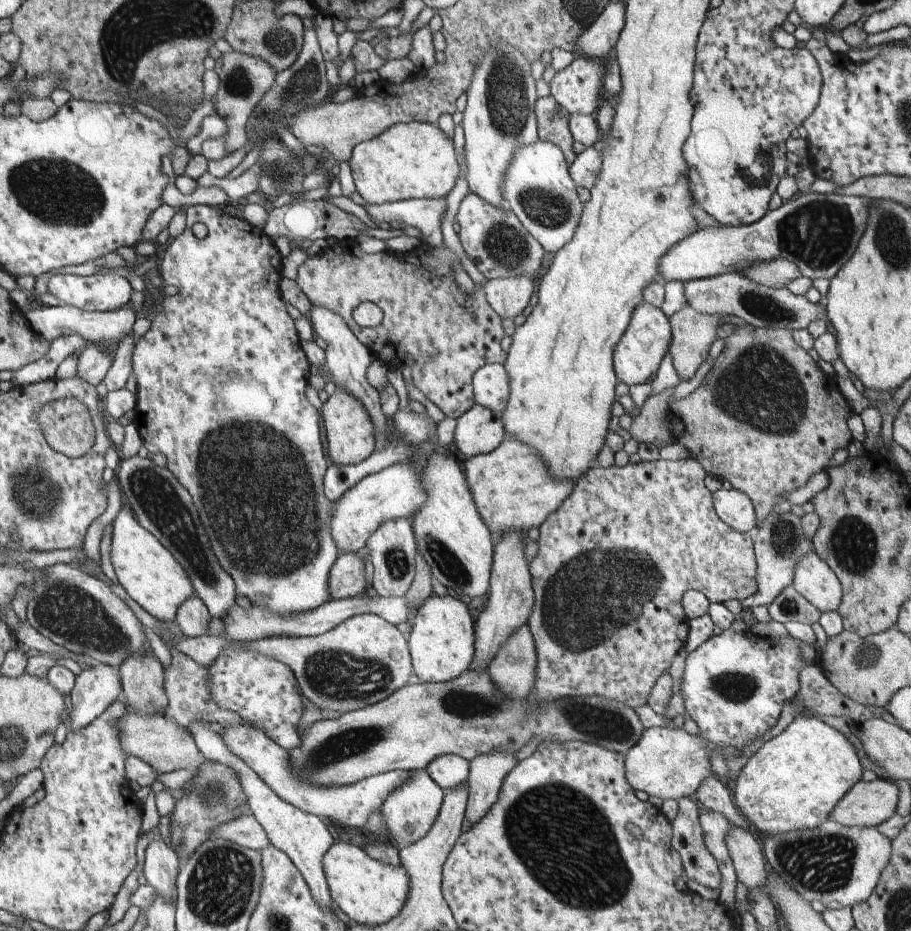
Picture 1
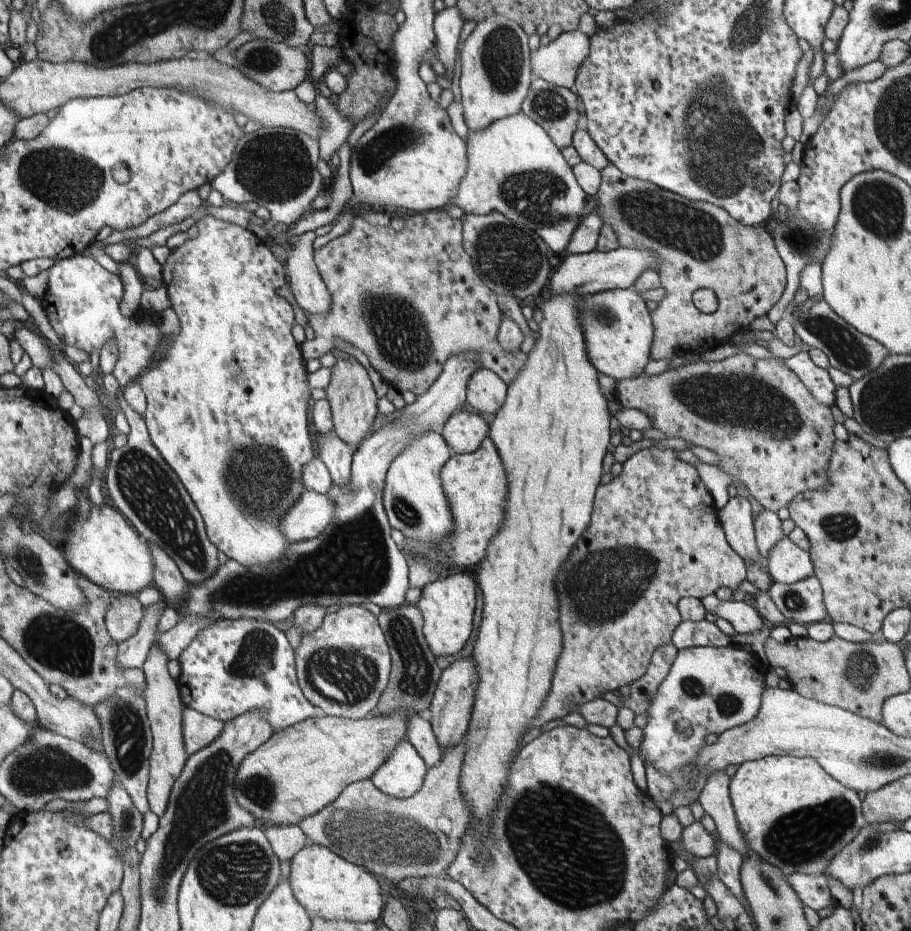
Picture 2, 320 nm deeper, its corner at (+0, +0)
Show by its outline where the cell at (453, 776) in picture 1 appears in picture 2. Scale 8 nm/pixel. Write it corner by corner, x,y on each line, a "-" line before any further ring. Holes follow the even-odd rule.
414,714
407,720
406,738
419,751
428,768
433,767
442,760
441,746
438,744
427,715

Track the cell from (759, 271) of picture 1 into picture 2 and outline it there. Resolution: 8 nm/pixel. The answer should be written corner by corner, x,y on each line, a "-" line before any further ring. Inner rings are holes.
612,163
601,170
596,198
601,221
614,230
620,247
649,250
657,257
659,267
656,271
665,295
657,302
656,308
649,311
654,325
650,347
652,360
671,358
677,350
699,354
720,345
721,341
724,344
732,334
747,331
755,318
767,315
780,300
787,285
786,265
776,250
767,225
743,225
719,206
690,200
653,182
629,177
-
704,287
713,289
718,296
719,307
714,313
702,313
692,303
692,294

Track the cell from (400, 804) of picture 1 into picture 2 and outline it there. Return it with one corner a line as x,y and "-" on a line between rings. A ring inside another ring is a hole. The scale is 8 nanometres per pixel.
406,738
395,746
387,761
375,770
370,779
384,794
408,798
420,790
427,770
419,751

